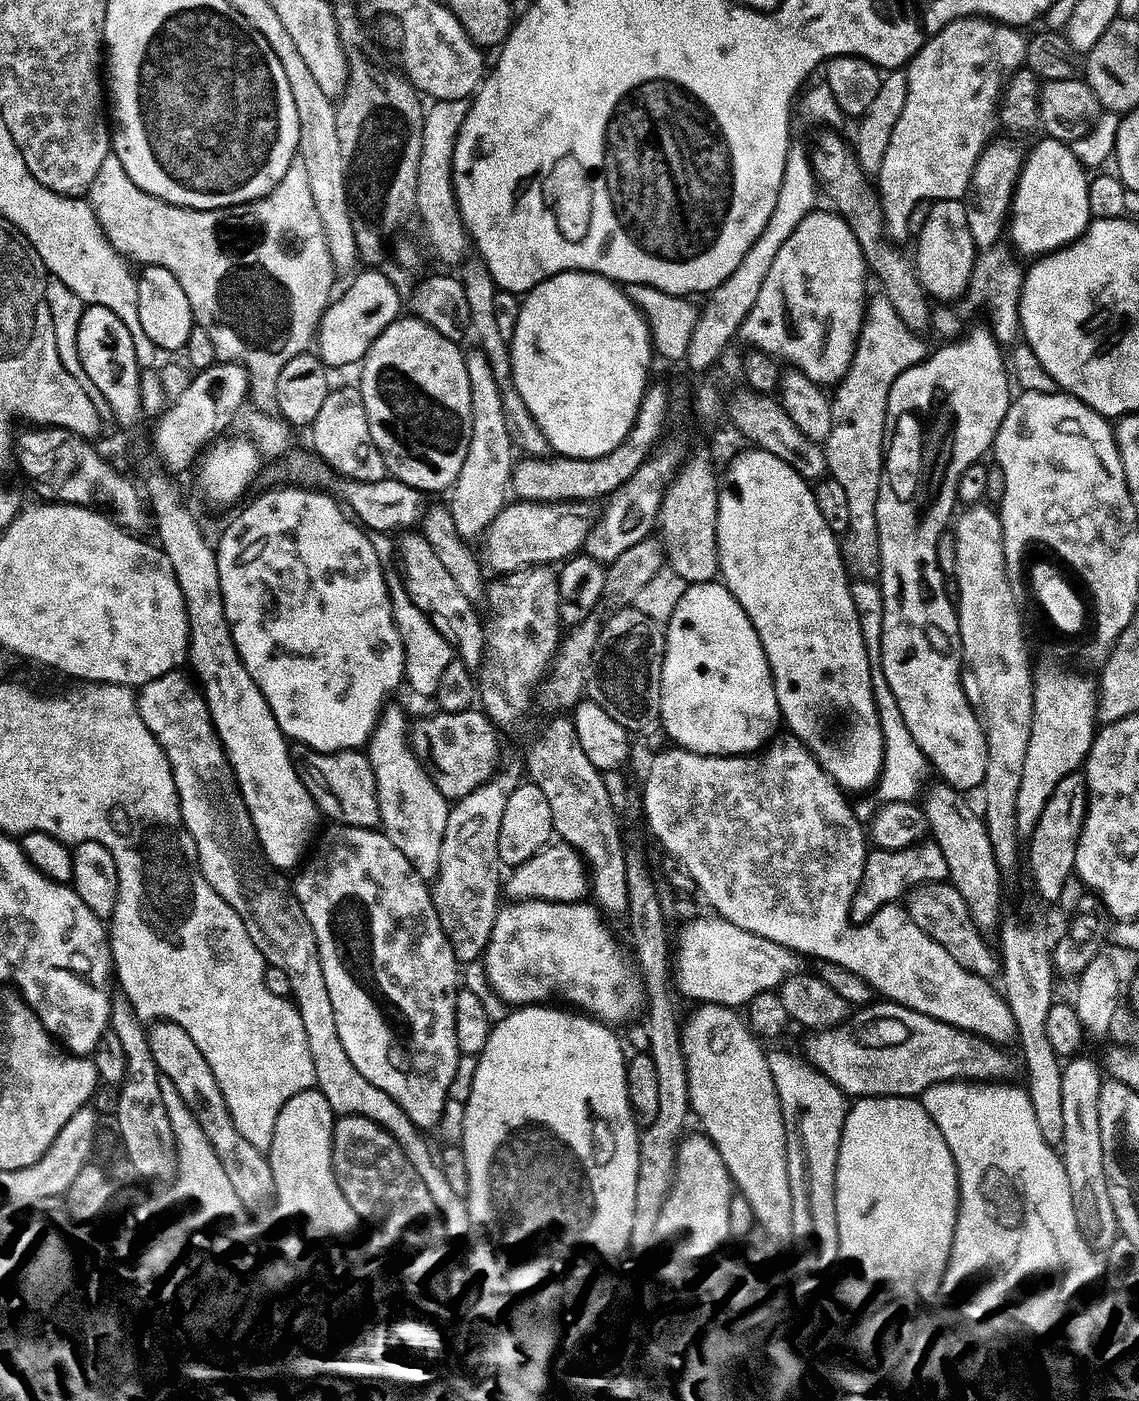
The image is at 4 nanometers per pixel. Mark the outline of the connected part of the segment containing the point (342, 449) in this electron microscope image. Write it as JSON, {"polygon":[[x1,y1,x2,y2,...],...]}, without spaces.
{"polygon":[[359,387,331,389,326,402,322,402,322,410,318,410,318,418,310,425,310,432,311,447,333,473,360,484,385,479,384,459,378,446,374,446,374,438,370,438,370,422,366,422,366,406]]}

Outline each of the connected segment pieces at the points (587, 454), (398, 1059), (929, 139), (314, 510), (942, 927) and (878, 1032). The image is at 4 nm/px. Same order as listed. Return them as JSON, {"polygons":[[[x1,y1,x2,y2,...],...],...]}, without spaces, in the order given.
{"polygons":[[[559,272,541,280,529,290,520,304,520,313,516,316,516,325,510,328,510,351,512,353,511,387,518,390,522,402,526,402,526,410,540,427,540,433,548,439,549,449,553,453,573,458,598,458,610,454,620,445,629,432,632,431,639,415,640,404,644,401,644,393,650,387,648,381,648,363,654,357,652,333,648,331,648,322,644,319,639,308,632,303,632,297,615,280,608,280,597,272]],[[333,823,332,828,324,832,320,840,320,849,312,856,308,865,299,869,300,877,296,880,294,895,304,911,304,920,316,939,316,955,322,966,322,978,326,978,326,994,330,994,330,1006,334,1006,334,1026,338,1026,338,1038,342,1038,342,1046,346,1050,346,1058,354,1062,354,1070,362,1074,378,1090,390,1094,394,1102,421,1130,429,1130,440,1120,444,1112,444,1099,452,1088,452,1079,456,1076,456,1067,462,1061,462,1053,456,1045,456,1027,454,1026,454,1002,458,991,458,961,456,953,440,926,440,919,432,905,432,894,429,885,410,866,406,854,386,838,383,831,376,828,359,828,349,824]],[[965,18,956,20,952,24,947,24,940,33,929,39,928,43,920,49,920,53,913,56,906,65,908,73,908,93,906,102,902,109,901,117,894,125,893,133,890,134,890,142,886,152,880,161,880,169,875,173,875,187,878,189,878,199,880,201,880,211,882,213,883,231,888,231,896,240,904,240,908,236,908,219,912,216,912,211,919,206,923,200,935,202,937,200,964,200,969,195,970,185,972,182,972,171,976,169,976,164,980,161,980,155,984,152,986,145,989,143,988,120,995,121,998,116,998,97,1001,95,1000,90,1000,71,1012,74,1025,63,1028,55,1029,41,1024,41,1023,31,1017,30,1012,26,1005,26,999,22,993,22,987,18]],[[284,486,260,496,244,512,244,529,228,528,224,537,219,537,216,545,216,565,218,582,222,590,222,606,226,614,228,629,234,646,258,690,266,698,278,726,289,741,304,744,305,749,313,752,346,752,360,750,367,745,376,719,380,717,388,691,404,680,404,647,392,617,392,599,388,593,388,583,384,577,384,564,378,553,377,545,370,542,368,532,327,491,309,490,304,486]],[[950,882,938,884,917,884,907,893,906,911,910,919,938,946,942,946,950,952,964,968,977,972,985,978,992,978,998,972,998,956,984,945,985,937,976,931,976,923,970,918,966,902,962,894]],[[883,998,857,1007,842,1026,816,1030,809,1036,807,1059,811,1067,821,1072,831,1087,833,1084,849,1092,852,1098,916,1098,931,1084,992,1082,1007,1077,1004,1075,1008,1072,1008,1056,1003,1047]]]}

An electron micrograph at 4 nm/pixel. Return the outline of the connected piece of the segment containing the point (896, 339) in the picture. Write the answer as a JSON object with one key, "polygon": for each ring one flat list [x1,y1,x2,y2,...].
{"polygon":[[877,294,869,299,866,304,866,321,860,334,860,342,856,346,856,358,852,361,852,369,845,377,844,383,834,394,832,405,832,429,828,439,823,441,824,457,828,463,828,472,831,479,842,486,846,493,846,503,850,509,850,522,848,530,842,540,842,555,844,567,848,570,849,577,858,580,875,581,880,575,880,547,878,546,878,486,880,476,884,473,884,454,886,451,886,425,890,420,888,410,888,395,893,382,906,370,910,370,920,363,926,356,924,344,916,337,917,333,908,327,902,320,898,310,894,308,888,297]]}

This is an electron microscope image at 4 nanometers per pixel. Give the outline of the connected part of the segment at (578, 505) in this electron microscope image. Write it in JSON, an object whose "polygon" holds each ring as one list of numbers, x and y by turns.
{"polygon":[[531,502,505,503,490,526,484,531,483,559,496,574,512,574,523,564,528,566,548,566,553,562,564,562,583,549,584,540,592,528,593,505,588,502,569,502,566,504,534,504]]}

